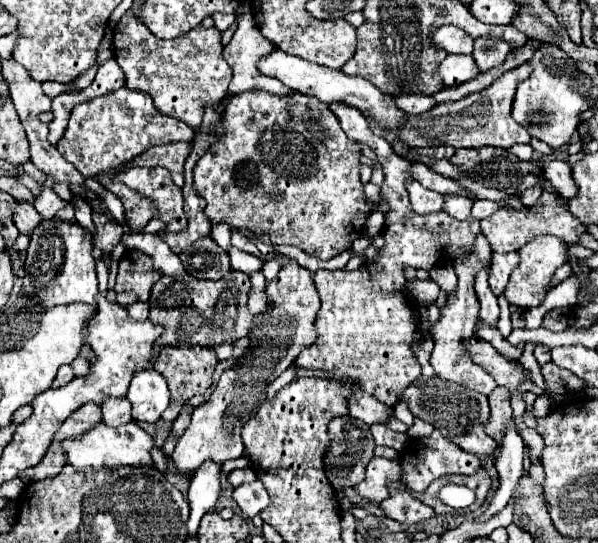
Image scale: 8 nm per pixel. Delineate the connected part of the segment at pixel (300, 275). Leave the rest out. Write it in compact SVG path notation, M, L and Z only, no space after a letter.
M288 260L278 278L266 286L266 296L270 314L250 330L250 350L246 350L246 356L238 358L236 368L228 368L222 372L214 394L208 402L194 408L192 422L184 436L178 440L172 462L176 472L182 476L186 476L186 472L192 476L196 468L206 460L224 464L226 460L242 456L244 444L240 430L266 400L268 384L276 376L280 376L296 360L298 352L310 346L316 338L314 316L318 314L320 298L318 290L314 288L312 272L298 266L298 262L294 260Z

